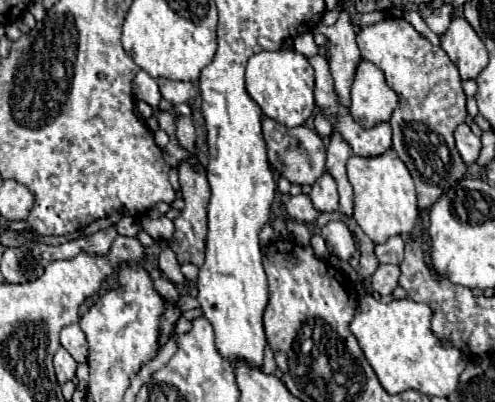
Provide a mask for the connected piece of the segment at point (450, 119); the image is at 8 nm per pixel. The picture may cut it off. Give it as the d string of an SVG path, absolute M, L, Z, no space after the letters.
M398 17L362 27L356 33L356 43L362 59L374 63L384 73L386 83L400 99L390 119L394 131L392 147L416 183L418 209L428 211L432 203L466 173L466 165L452 137L454 129L468 117L458 69L442 47L432 45L410 23Z

